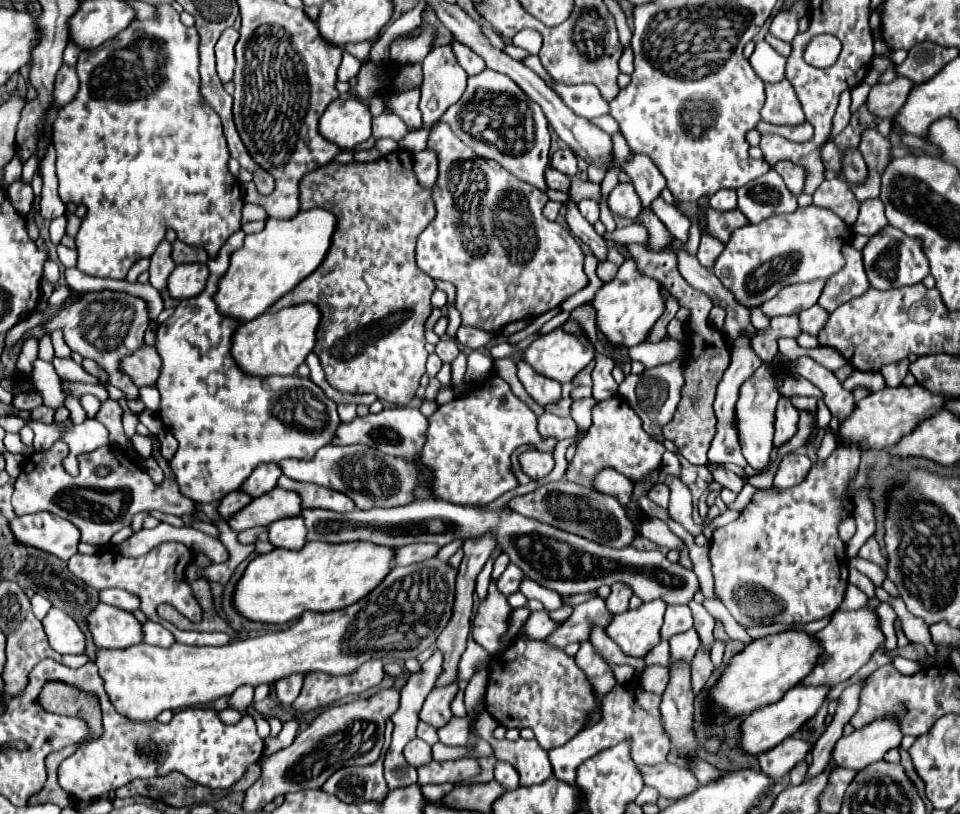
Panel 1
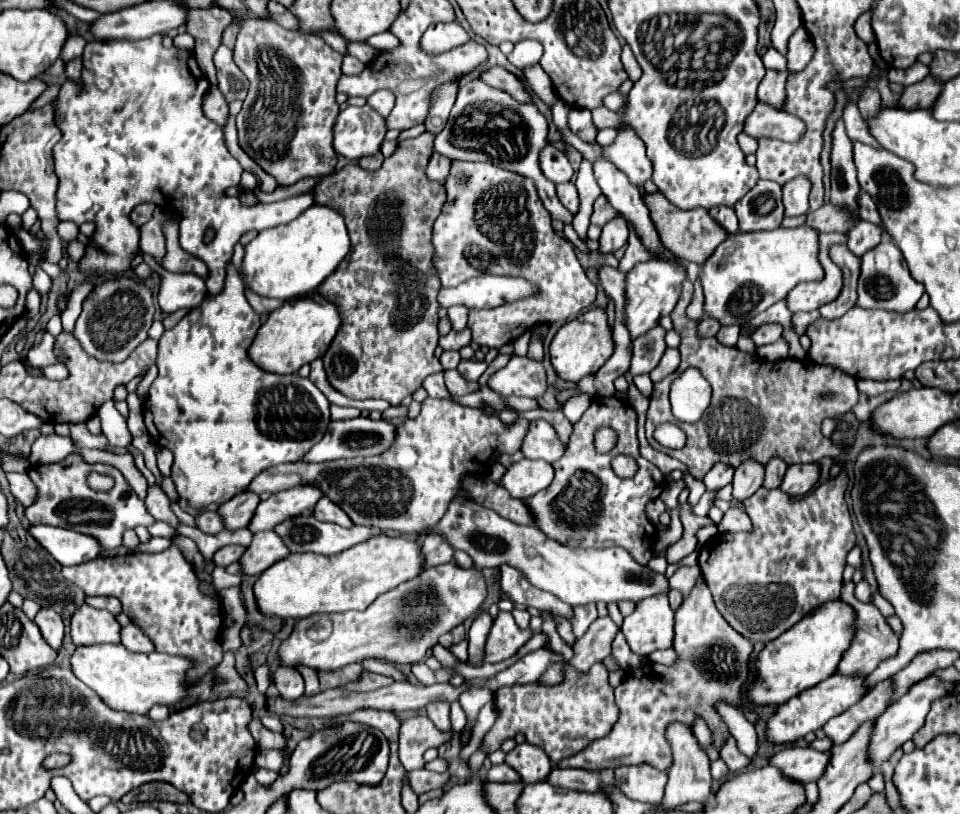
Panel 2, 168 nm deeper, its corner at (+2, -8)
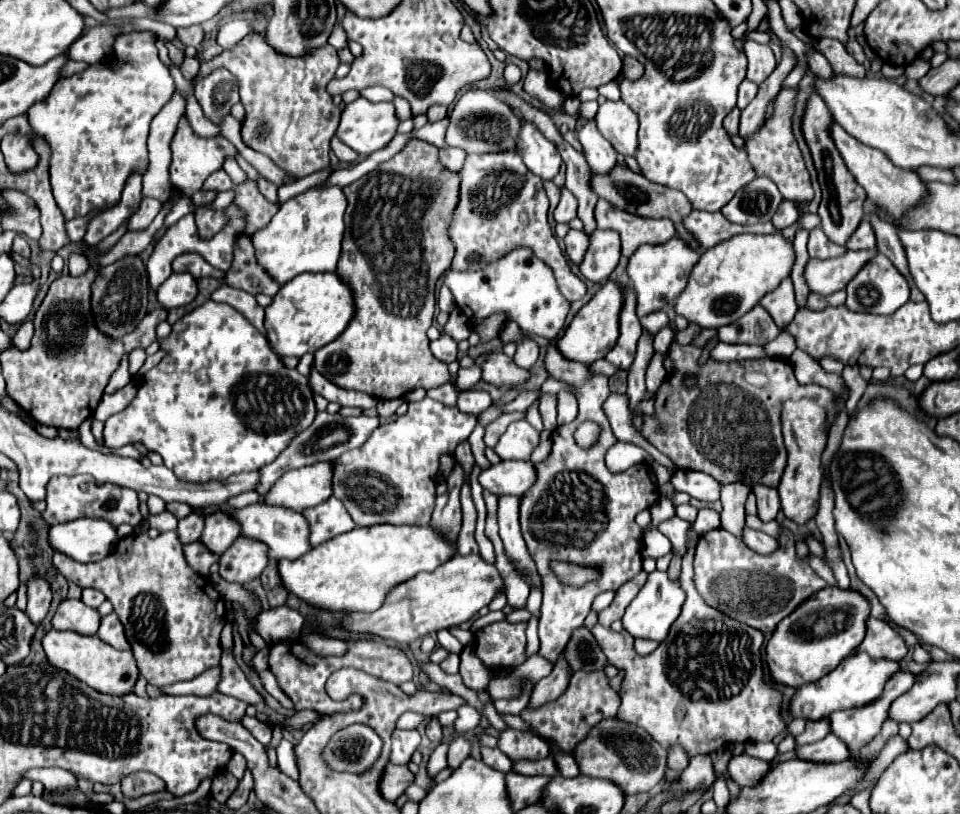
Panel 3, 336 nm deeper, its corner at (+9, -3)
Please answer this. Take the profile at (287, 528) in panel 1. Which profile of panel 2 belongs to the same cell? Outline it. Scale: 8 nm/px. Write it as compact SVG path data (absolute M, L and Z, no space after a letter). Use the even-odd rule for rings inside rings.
M260 531L254 535L254 541L240 559L244 575L260 575L288 553L290 549L284 545L284 541L280 541L280 537L276 537L276 531Z

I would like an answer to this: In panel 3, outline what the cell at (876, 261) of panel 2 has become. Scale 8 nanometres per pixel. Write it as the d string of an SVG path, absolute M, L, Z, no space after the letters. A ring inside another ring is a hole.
M875 254L875 258L859 270L859 274L847 284L847 302L845 306L853 312L865 312L865 314L893 314L909 300L909 284L907 280L897 272L897 268L891 264L891 260L883 254Z

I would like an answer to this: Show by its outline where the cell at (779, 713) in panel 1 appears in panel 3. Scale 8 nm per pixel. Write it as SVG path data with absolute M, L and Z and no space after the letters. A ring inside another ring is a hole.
M853 652L849 654L833 672L823 676L821 680L813 684L805 684L797 690L789 710L793 718L805 718L805 720L821 720L827 718L835 710L855 708L869 704L881 696L887 680L899 670L899 662L895 660L877 660L871 658L867 652Z

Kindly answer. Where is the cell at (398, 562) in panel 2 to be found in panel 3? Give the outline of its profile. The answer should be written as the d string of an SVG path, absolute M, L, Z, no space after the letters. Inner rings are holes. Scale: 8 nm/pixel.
M375 524L369 528L353 528L347 534L335 536L333 540L305 552L305 556L297 560L281 560L279 574L287 592L293 592L301 600L327 608L327 610L347 610L347 612L373 612L381 608L389 588L417 576L425 570L435 570L445 560L449 560L457 552L457 544L441 536L433 526L393 526L393 524Z

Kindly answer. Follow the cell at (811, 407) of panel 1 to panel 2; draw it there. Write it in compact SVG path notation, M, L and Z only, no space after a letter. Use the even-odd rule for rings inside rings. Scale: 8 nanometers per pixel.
M686 279L682 285L680 301L670 315L674 321L674 329L682 337L682 363L672 375L662 379L660 383L654 383L654 391L650 395L650 409L646 415L646 439L650 441L650 445L688 465L688 471L694 479L702 479L716 461L738 467L748 457L754 457L764 465L768 463L768 457L774 455L788 461L788 465L816 463L822 457L838 457L842 447L834 445L828 437L822 437L820 423L822 419L842 415L856 405L856 379L836 367L814 365L812 369L808 369L802 361L790 357L776 363L754 359L748 353L722 345L714 337L700 337L700 319L694 321L686 315L686 307L692 303L692 295L692 281ZM688 367L700 369L704 379L712 385L712 403L706 409L704 417L692 425L678 421L672 415L668 401L672 381L678 379ZM662 423L674 423L686 433L686 445L682 449L662 447L654 439L654 431Z

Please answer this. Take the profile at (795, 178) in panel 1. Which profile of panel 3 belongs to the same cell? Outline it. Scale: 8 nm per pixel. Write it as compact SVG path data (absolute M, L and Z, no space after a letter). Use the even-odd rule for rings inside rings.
M783 200L781 208L777 210L777 214L773 216L773 226L777 232L781 232L783 228L795 224L799 218L799 210L797 210L797 202L791 202L791 200Z

